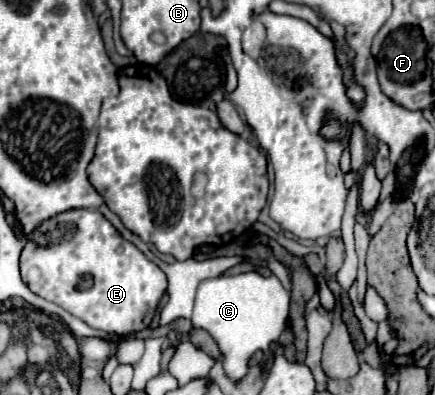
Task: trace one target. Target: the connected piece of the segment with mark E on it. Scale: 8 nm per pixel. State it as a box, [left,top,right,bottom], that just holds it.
[20,209,168,337]

